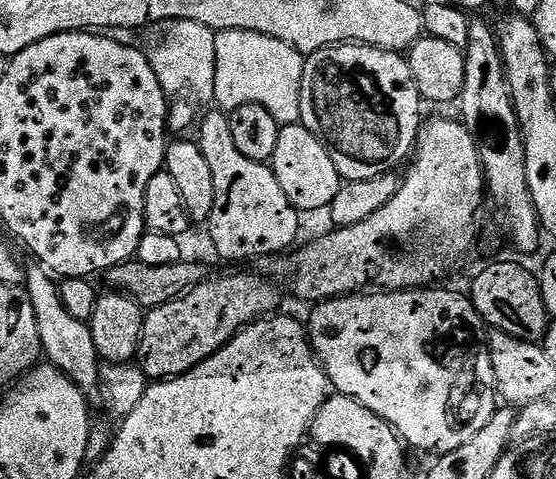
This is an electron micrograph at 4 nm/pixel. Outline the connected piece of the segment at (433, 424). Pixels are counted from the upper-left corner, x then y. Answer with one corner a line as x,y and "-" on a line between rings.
418,288
416,290
387,290
384,292
358,292
356,294
345,294
342,298
328,298
325,302
316,303
309,314
307,321
307,333
309,343
313,346
313,352
317,355
317,361
325,370
329,378
329,385
336,393
359,400
363,408
371,408
387,424
391,424
397,431
397,437
401,439
406,447
414,446
425,454
440,456
455,452
455,448
463,448
467,440
479,436
487,424
495,416
499,408
499,395
497,393
497,381
495,370
491,368
491,356
487,345
487,327
485,321
479,316
477,309
473,307
472,301
453,290
433,290
437,288

